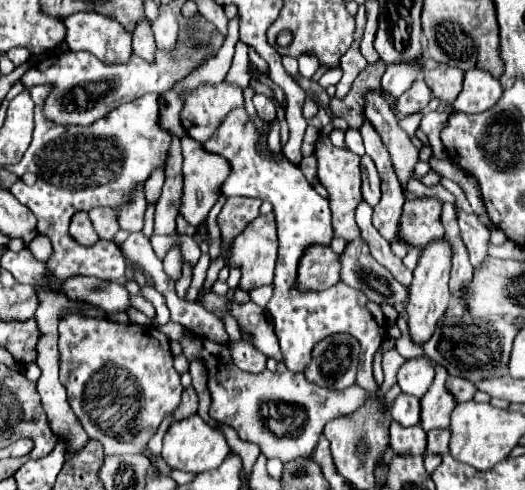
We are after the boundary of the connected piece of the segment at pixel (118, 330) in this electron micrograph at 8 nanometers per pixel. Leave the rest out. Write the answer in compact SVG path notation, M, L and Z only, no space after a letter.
M78 312L64 314L58 331L60 382L88 438L98 440L106 456L142 454L160 422L178 408L184 392L172 366L168 336L154 326L118 324Z

